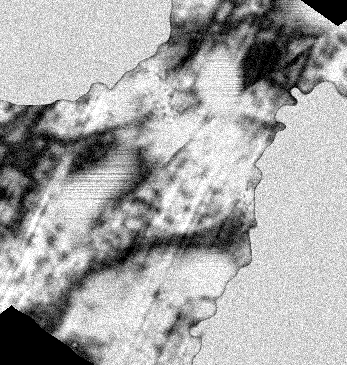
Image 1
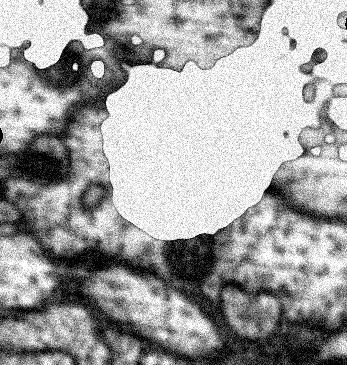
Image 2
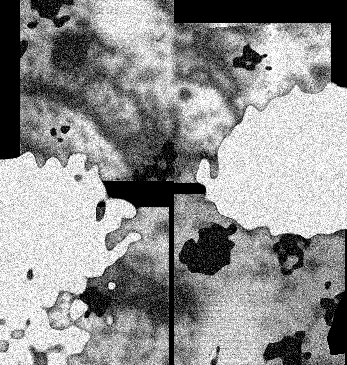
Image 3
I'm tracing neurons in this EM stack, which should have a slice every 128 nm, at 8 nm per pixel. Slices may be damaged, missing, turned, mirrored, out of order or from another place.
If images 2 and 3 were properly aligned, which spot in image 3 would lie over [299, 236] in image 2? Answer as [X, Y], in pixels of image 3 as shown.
[169, 39]

